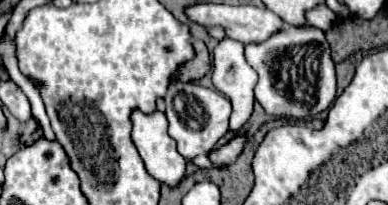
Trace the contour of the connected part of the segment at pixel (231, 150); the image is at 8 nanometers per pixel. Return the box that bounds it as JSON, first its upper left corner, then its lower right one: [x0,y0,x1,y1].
[209,133,247,169]

